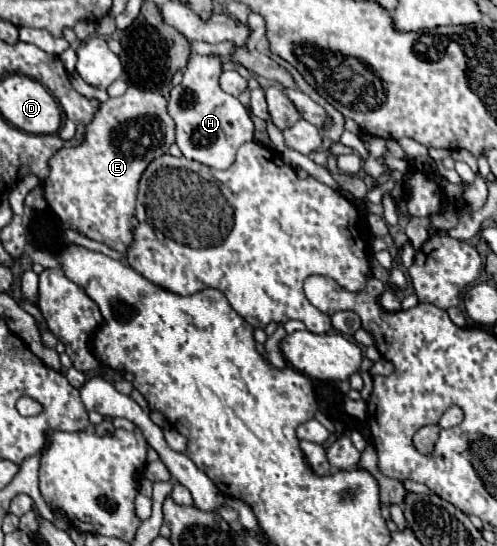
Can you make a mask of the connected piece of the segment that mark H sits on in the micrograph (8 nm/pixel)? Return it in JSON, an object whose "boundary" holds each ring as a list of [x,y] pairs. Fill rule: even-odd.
{"boundary":[[[193,54],[187,70],[183,74],[183,82],[171,90],[167,110],[175,122],[175,142],[185,158],[207,164],[215,170],[227,170],[235,162],[235,152],[241,144],[253,140],[253,122],[245,110],[245,106],[231,94],[225,94],[219,86],[219,74],[223,70],[221,56],[199,56]]]}

